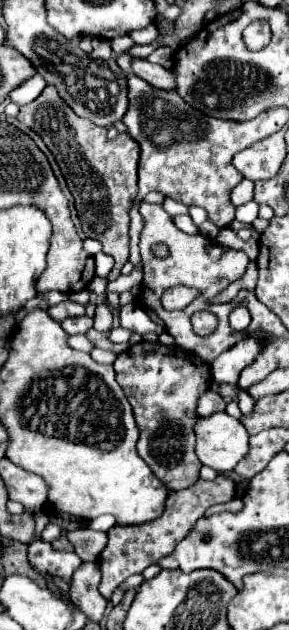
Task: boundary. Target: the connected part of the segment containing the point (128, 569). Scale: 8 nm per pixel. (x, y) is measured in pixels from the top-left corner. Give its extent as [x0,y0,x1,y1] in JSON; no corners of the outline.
[99,474,235,600]

